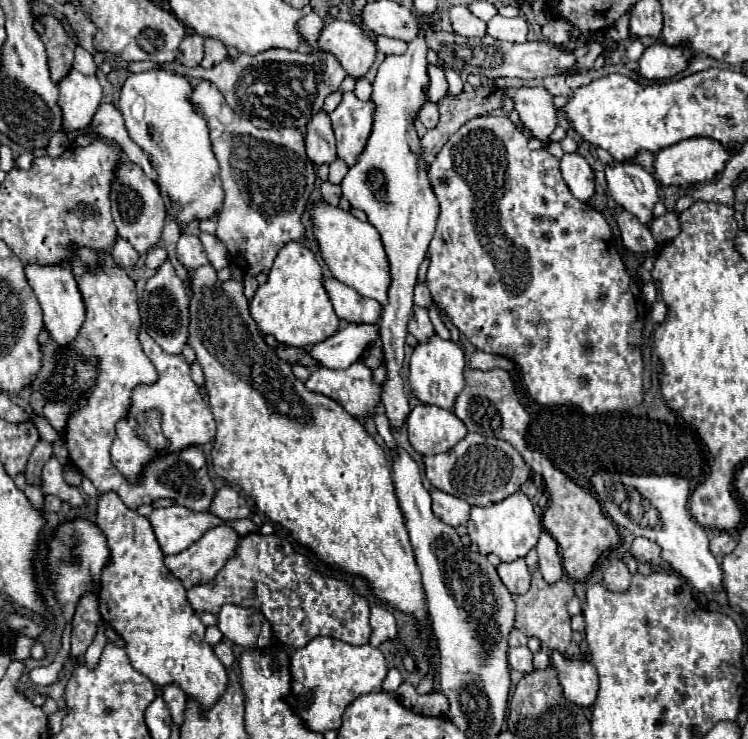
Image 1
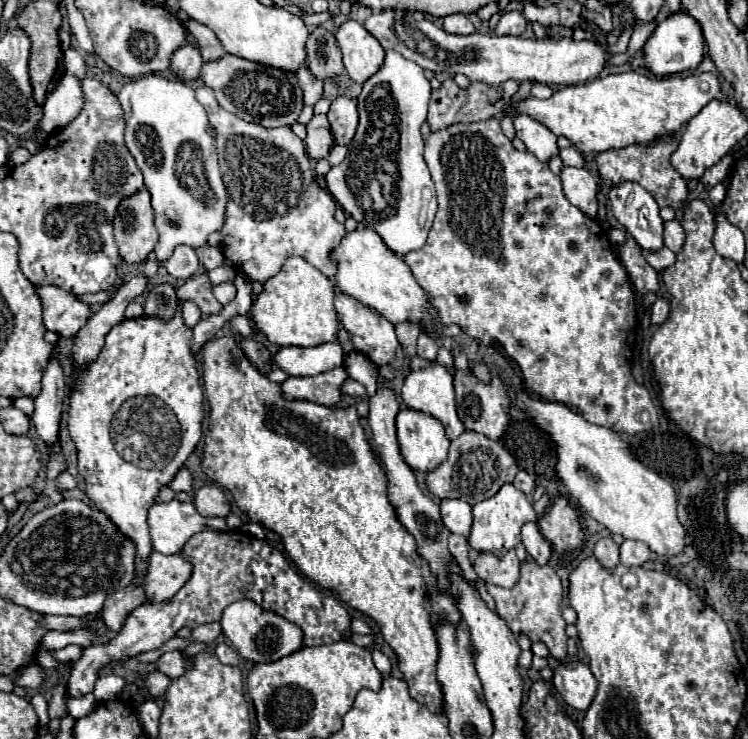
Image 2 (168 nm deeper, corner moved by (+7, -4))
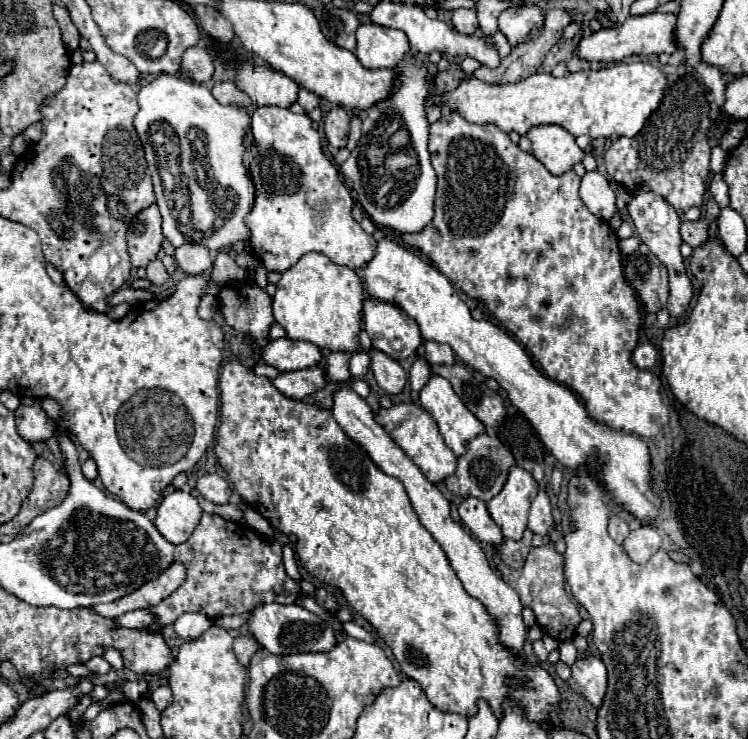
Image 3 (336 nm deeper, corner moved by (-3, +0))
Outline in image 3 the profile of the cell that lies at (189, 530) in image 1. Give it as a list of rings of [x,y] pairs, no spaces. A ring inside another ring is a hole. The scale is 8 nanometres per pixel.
[[[176,489],[170,495],[162,497],[162,501],[158,503],[154,525],[168,541],[178,545],[192,535],[200,517],[202,509],[198,505],[198,499],[190,491]]]

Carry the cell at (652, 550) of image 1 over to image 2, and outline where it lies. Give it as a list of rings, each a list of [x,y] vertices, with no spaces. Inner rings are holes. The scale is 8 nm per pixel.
[[[626,539],[620,545],[620,563],[626,567],[638,567],[650,559],[650,549],[642,541]]]

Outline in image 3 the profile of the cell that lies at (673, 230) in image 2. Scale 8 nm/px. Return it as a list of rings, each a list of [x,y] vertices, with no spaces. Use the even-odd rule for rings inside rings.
[[[698,219],[698,221],[682,221],[680,235],[690,247],[702,247],[708,239],[708,227],[710,219]]]

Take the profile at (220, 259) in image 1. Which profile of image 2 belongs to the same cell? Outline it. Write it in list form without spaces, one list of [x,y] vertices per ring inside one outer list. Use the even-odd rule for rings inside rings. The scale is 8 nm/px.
[[[210,245],[202,247],[202,265],[204,265],[208,271],[210,271],[210,269],[216,269],[218,265],[222,265],[222,261],[224,261],[224,255],[222,255],[220,247],[210,247]]]

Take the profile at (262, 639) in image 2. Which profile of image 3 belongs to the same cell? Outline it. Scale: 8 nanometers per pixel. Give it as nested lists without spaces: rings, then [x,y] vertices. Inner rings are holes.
[[[280,603],[258,605],[256,609],[252,609],[252,617],[248,621],[248,627],[250,627],[254,639],[274,655],[326,653],[338,643],[334,629],[324,619],[306,611],[300,605],[280,605]]]

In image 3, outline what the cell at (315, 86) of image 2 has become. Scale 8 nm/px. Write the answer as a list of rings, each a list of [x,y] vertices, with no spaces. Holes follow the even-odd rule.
[[[300,89],[298,103],[304,107],[306,113],[310,113],[314,107],[318,107],[318,97],[314,93],[308,93],[308,89]]]

